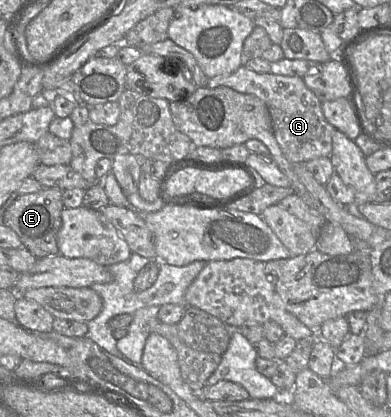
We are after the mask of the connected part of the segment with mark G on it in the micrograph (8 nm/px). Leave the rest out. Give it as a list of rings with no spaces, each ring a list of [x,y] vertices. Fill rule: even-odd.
[[[242,65],[230,74],[209,78],[206,87],[213,89],[220,86],[254,95],[266,104],[271,116],[274,136],[290,162],[306,163],[313,159],[329,157],[331,154],[335,128],[324,117],[322,102],[306,86],[303,78],[257,73]]]

